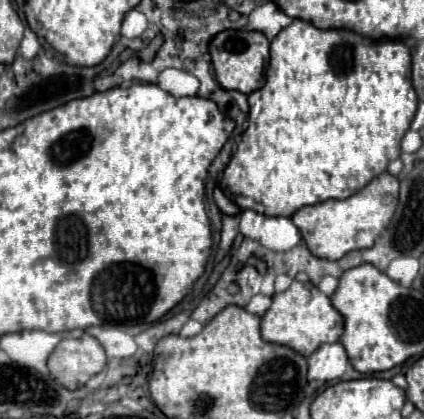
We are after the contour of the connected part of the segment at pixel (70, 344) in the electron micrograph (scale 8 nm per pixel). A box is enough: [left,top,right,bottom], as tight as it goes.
[48,333,104,389]

